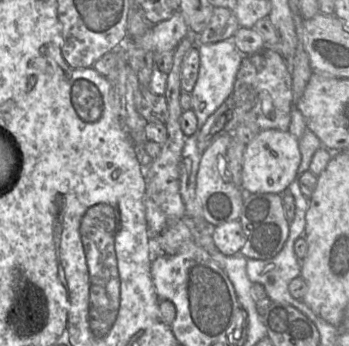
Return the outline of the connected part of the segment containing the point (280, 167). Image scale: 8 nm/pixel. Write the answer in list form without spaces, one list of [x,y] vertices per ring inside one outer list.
[[[261,130],[251,142],[245,145],[241,184],[243,191],[251,194],[282,194],[288,191],[301,163],[298,140],[289,131]]]

